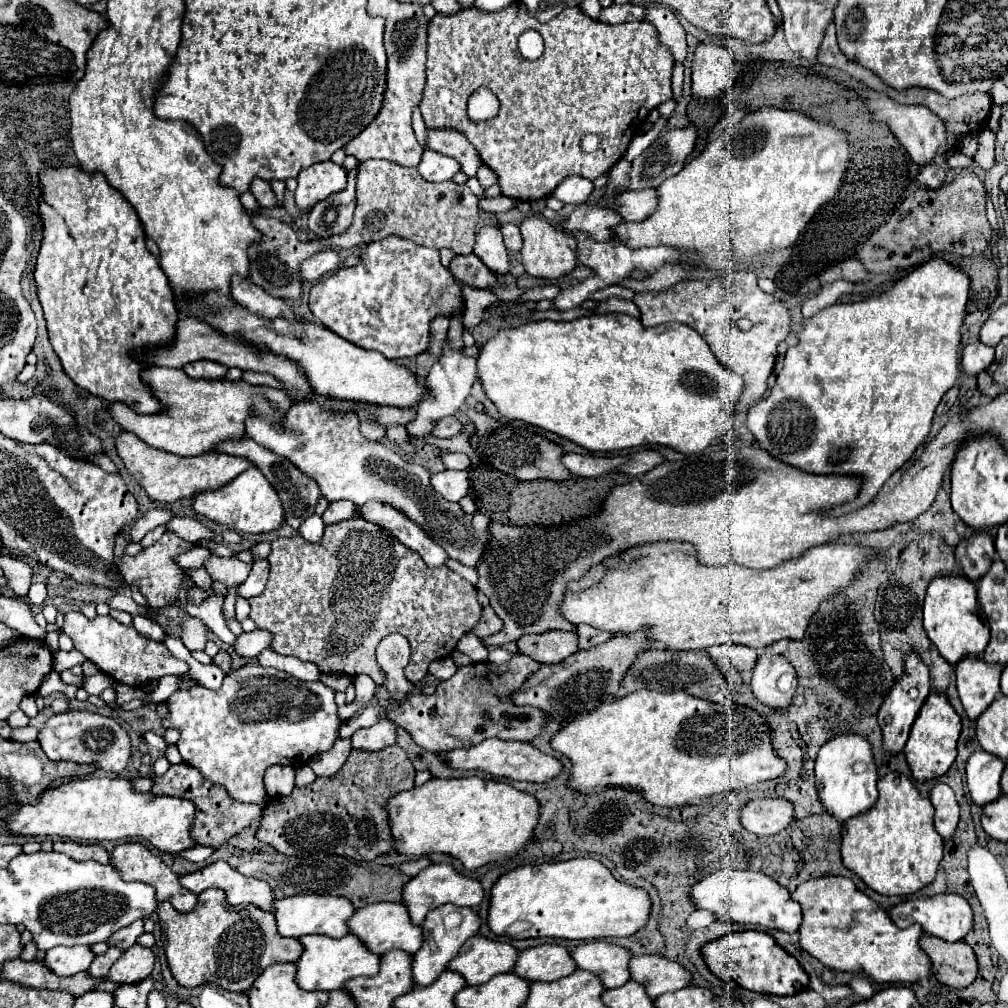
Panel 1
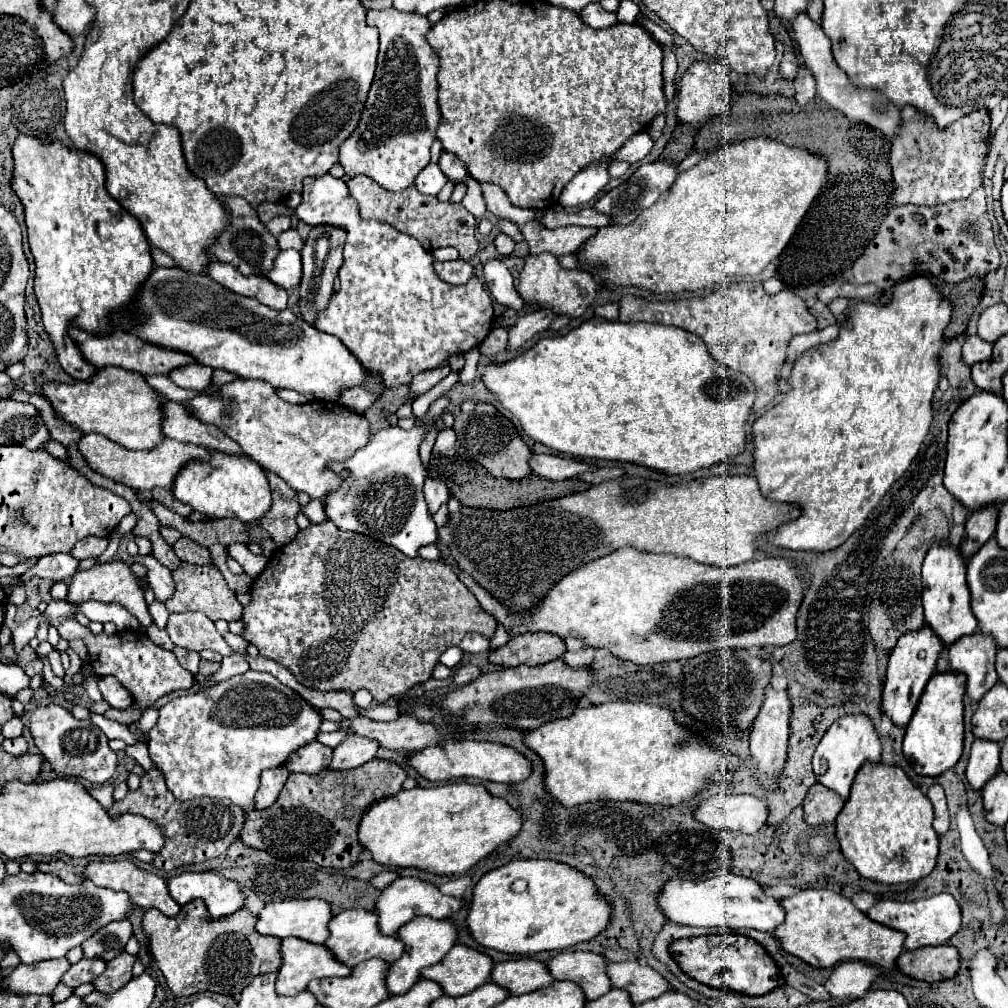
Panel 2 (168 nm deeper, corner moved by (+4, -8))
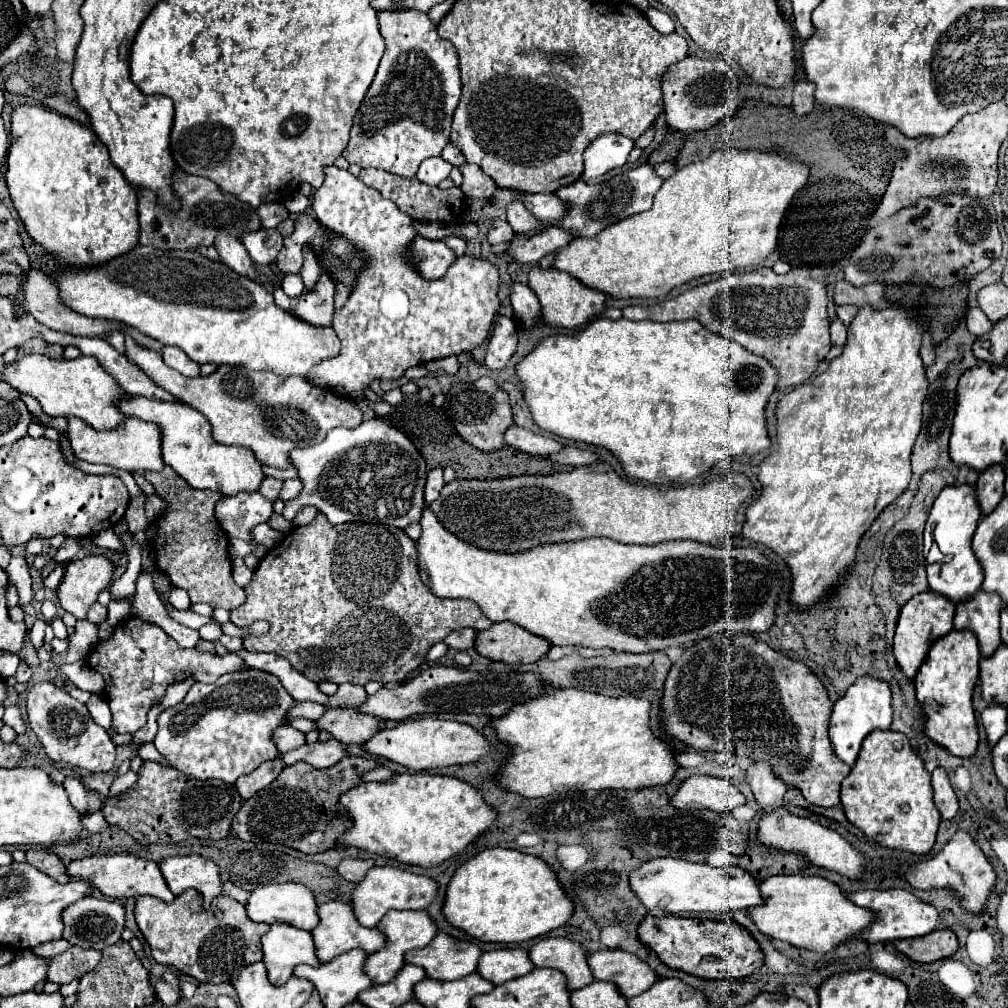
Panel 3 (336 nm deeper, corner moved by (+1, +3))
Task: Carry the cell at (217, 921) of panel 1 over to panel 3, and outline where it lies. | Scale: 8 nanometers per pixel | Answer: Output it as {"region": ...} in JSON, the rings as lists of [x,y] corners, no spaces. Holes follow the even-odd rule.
{"region":[[[195,889],[183,891],[173,903],[163,903],[149,895],[137,897],[135,919],[145,941],[151,945],[153,959],[191,975],[199,983],[233,983],[243,967],[263,961],[259,941],[269,925],[251,921],[245,905],[227,895],[215,897],[211,911],[203,909],[203,897]]]}

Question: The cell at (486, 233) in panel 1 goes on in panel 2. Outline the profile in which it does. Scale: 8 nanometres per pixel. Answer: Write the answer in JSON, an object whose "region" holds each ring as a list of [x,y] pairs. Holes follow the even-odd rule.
{"region":[[[488,260],[484,264],[484,278],[486,278],[486,286],[488,286],[490,294],[496,298],[496,302],[500,302],[508,308],[514,308],[516,312],[520,312],[524,308],[524,300],[520,298],[520,294],[514,288],[512,274],[500,260]]]}

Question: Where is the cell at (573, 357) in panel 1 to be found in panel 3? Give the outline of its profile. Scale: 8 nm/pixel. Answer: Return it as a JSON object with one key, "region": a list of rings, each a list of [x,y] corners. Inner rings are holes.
{"region":[[[599,317],[591,321],[585,329],[573,333],[573,335],[549,335],[545,337],[521,363],[517,363],[517,377],[523,385],[523,399],[533,415],[533,421],[553,435],[559,435],[563,439],[571,441],[583,441],[589,445],[599,445],[609,449],[627,471],[629,477],[643,479],[655,485],[681,485],[689,479],[701,475],[703,471],[711,469],[715,463],[735,457],[735,455],[755,455],[769,447],[769,437],[765,429],[765,405],[769,395],[775,391],[777,383],[777,371],[763,359],[741,345],[737,345],[731,339],[725,339],[723,335],[709,333],[699,321],[669,321],[669,323],[653,323],[653,321],[629,321],[625,317],[613,321],[609,317]]]}

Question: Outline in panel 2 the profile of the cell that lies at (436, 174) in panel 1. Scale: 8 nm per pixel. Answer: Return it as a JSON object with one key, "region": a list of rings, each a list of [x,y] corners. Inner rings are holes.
{"region":[[[428,164],[428,166],[418,174],[418,178],[416,178],[416,188],[418,188],[422,194],[432,194],[432,196],[436,196],[446,182],[448,182],[448,180],[446,180],[444,172],[440,170],[440,166],[438,166],[438,164]]]}

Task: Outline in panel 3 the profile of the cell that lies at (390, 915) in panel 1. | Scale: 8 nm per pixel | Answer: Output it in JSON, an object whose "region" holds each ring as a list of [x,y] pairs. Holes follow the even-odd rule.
{"region":[[[329,901],[325,905],[319,905],[319,917],[321,923],[311,931],[313,939],[315,939],[315,947],[319,953],[319,961],[331,961],[335,957],[339,957],[339,953],[347,953],[355,947],[367,951],[367,953],[375,953],[375,949],[383,949],[383,945],[387,943],[383,933],[375,929],[367,929],[363,925],[359,925],[357,917],[355,917],[355,909],[351,903],[341,903],[341,901]]]}

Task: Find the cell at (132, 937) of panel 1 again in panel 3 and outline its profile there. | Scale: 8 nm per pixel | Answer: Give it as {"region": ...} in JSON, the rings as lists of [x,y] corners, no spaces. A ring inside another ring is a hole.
{"region":[[[85,897],[77,903],[73,903],[63,913],[65,931],[63,937],[71,945],[79,945],[83,949],[97,949],[103,951],[109,945],[115,945],[121,939],[121,933],[125,929],[125,907],[119,901],[109,901],[105,897]]]}

